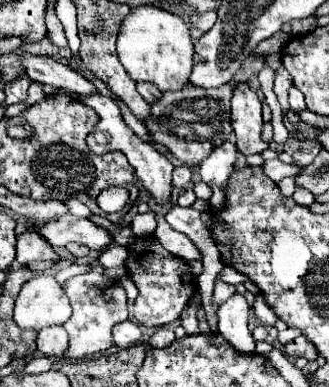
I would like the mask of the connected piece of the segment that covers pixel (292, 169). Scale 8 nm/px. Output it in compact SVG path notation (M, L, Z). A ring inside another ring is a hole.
M272 159L272 161L266 161L266 163L262 165L262 169L264 169L264 173L266 173L274 183L278 183L282 177L296 175L302 167L298 167L298 165L286 165L286 163L282 163L280 159Z

